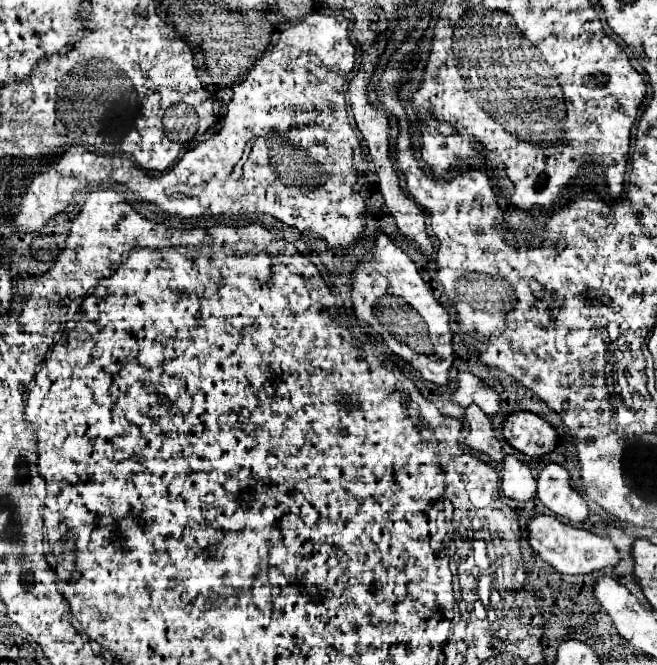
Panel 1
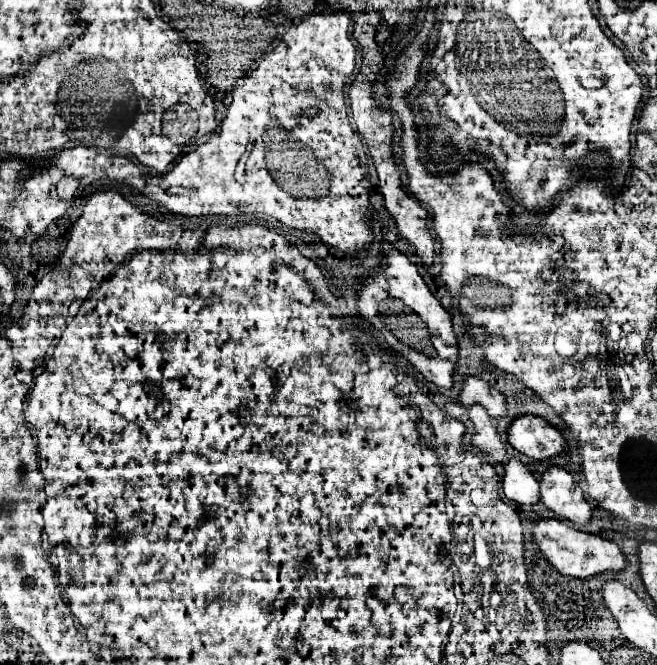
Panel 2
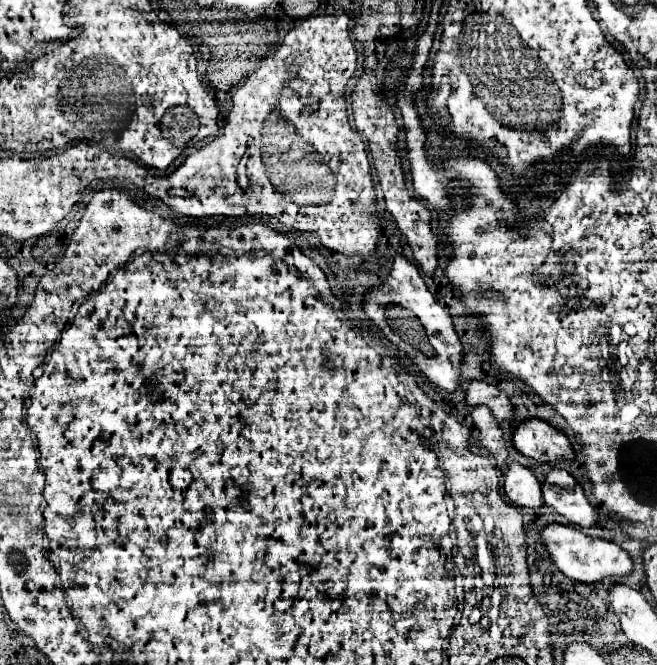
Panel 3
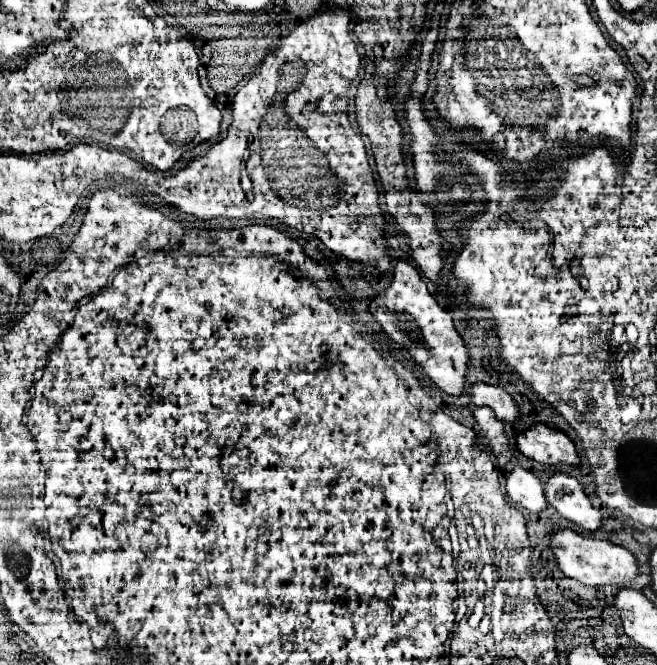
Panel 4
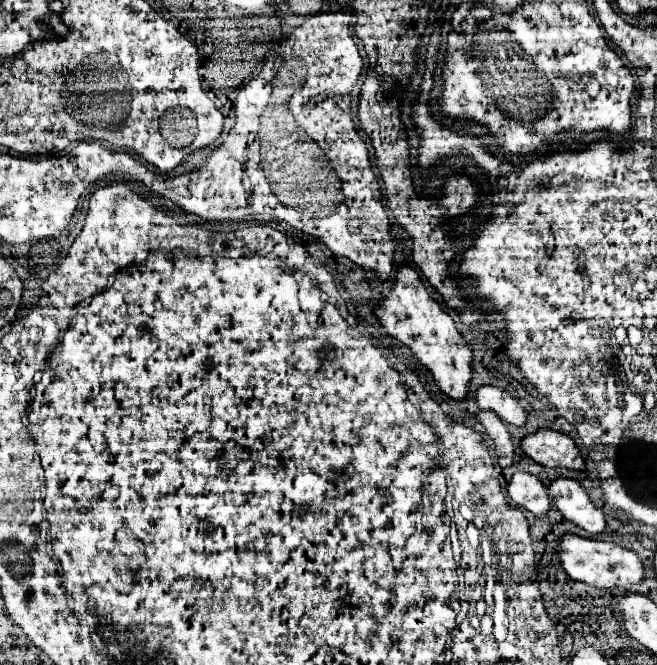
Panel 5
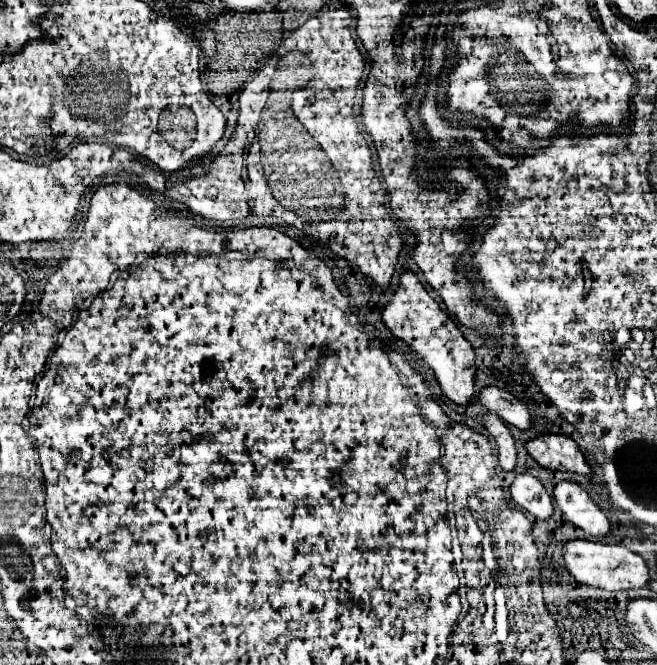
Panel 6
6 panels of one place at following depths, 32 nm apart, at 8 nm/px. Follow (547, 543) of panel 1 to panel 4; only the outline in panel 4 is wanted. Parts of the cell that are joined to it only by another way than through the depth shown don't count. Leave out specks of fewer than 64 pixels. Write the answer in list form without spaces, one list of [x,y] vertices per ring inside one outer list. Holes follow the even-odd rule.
[[[556,528],[554,532],[550,532],[550,548],[556,556],[560,570],[568,578],[574,578],[586,586],[606,586],[608,584],[614,588],[622,588],[622,586],[630,586],[634,576],[638,574],[636,558],[626,548],[612,544],[608,540],[584,536],[570,528]]]

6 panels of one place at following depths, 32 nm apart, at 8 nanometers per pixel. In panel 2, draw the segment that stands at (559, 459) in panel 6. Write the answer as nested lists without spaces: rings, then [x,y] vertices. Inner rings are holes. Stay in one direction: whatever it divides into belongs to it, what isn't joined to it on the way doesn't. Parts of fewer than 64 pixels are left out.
[[[532,414],[516,416],[508,426],[506,434],[508,434],[508,442],[518,452],[534,460],[546,460],[566,450],[566,442],[562,434],[540,416],[532,416]]]

